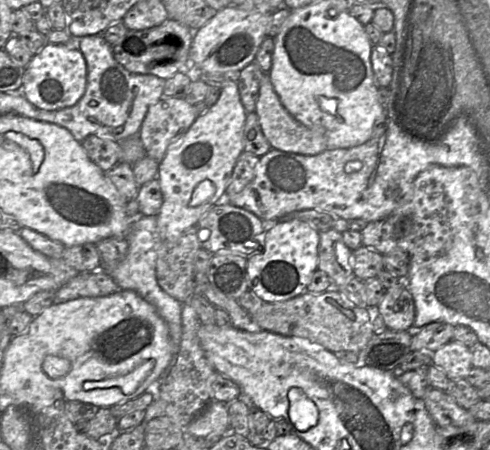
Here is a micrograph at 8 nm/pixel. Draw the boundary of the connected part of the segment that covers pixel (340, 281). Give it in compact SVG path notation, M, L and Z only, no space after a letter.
M333 228L320 233L318 270L324 272L334 287L345 285L354 277L352 268L352 251L344 243L342 234Z

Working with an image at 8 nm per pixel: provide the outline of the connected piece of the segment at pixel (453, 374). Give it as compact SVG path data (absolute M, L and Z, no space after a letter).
M450 341L433 353L432 364L451 380L465 379L473 368L471 349L461 343Z

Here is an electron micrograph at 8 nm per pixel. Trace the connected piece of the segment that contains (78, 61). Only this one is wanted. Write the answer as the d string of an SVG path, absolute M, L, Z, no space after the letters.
M46 43L25 68L20 92L37 108L59 110L75 105L84 95L86 84L87 64L80 49Z

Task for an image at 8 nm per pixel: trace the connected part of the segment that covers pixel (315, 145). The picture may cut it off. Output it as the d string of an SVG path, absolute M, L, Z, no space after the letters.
M264 73L262 78L255 112L259 118L262 132L268 140L271 148L284 152L310 156L328 150L324 138L319 133L313 132L304 126L285 109L274 90L268 73Z

